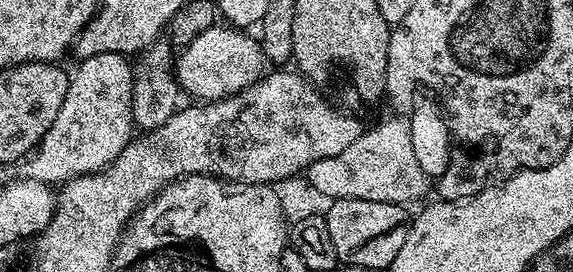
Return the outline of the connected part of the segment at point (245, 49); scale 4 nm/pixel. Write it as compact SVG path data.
M215 24L195 37L189 46L179 51L180 56L178 54L174 62L175 78L179 83L179 89L185 95L193 94L196 97L193 99L201 103L217 102L220 98L229 98L231 94L242 92L247 86L253 86L255 82L260 81L266 70L266 59L263 50L260 49L259 41L248 34L251 33L228 24Z

